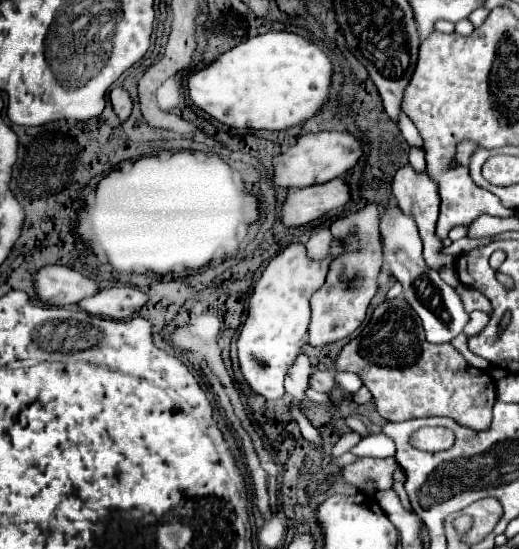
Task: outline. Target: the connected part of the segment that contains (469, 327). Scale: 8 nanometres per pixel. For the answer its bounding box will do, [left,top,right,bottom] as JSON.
[463,311,490,337]

